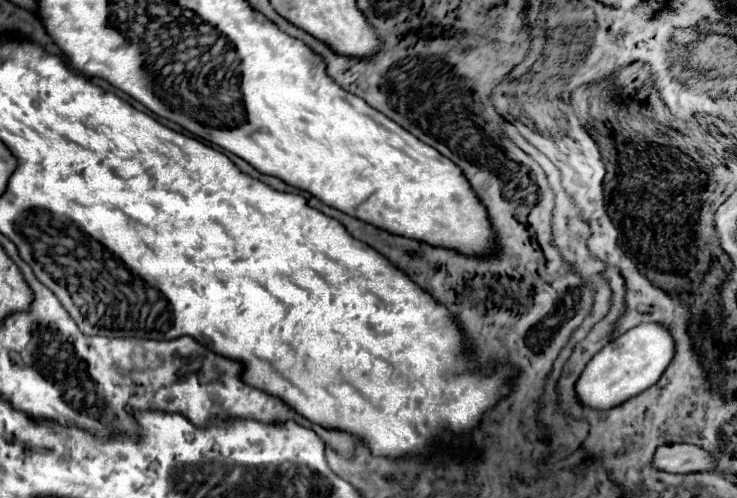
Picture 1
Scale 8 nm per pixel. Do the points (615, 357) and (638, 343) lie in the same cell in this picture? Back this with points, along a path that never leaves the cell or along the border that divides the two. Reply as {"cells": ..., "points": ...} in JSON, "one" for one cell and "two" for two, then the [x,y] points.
{"cells":"one","points":[[620,362],[638,349]]}

